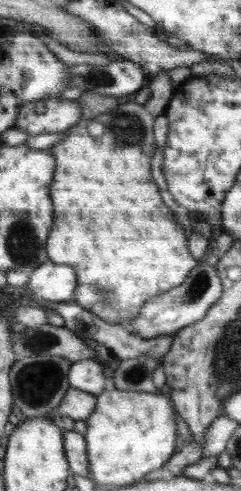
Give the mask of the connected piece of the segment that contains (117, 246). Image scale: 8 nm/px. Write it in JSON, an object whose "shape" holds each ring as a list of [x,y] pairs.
{"shape":[[[165,69],[157,73],[150,84],[151,98],[147,103],[123,99],[111,111],[92,119],[81,118],[60,142],[48,148],[55,158],[55,176],[50,194],[55,222],[47,237],[47,256],[55,264],[70,267],[73,264],[78,279],[73,302],[110,323],[129,322],[149,299],[183,284],[185,276],[199,263],[189,254],[185,228],[174,220],[173,212],[163,203],[149,168],[155,153],[154,120],[166,112],[175,90],[168,72]]]}

